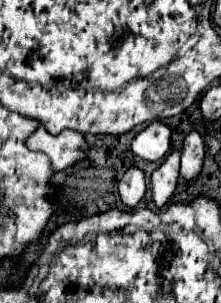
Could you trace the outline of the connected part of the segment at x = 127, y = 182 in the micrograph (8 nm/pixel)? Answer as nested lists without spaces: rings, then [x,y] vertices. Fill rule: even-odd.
[[[129,167],[119,183],[119,193],[125,205],[133,207],[145,195],[145,173],[139,167]]]

